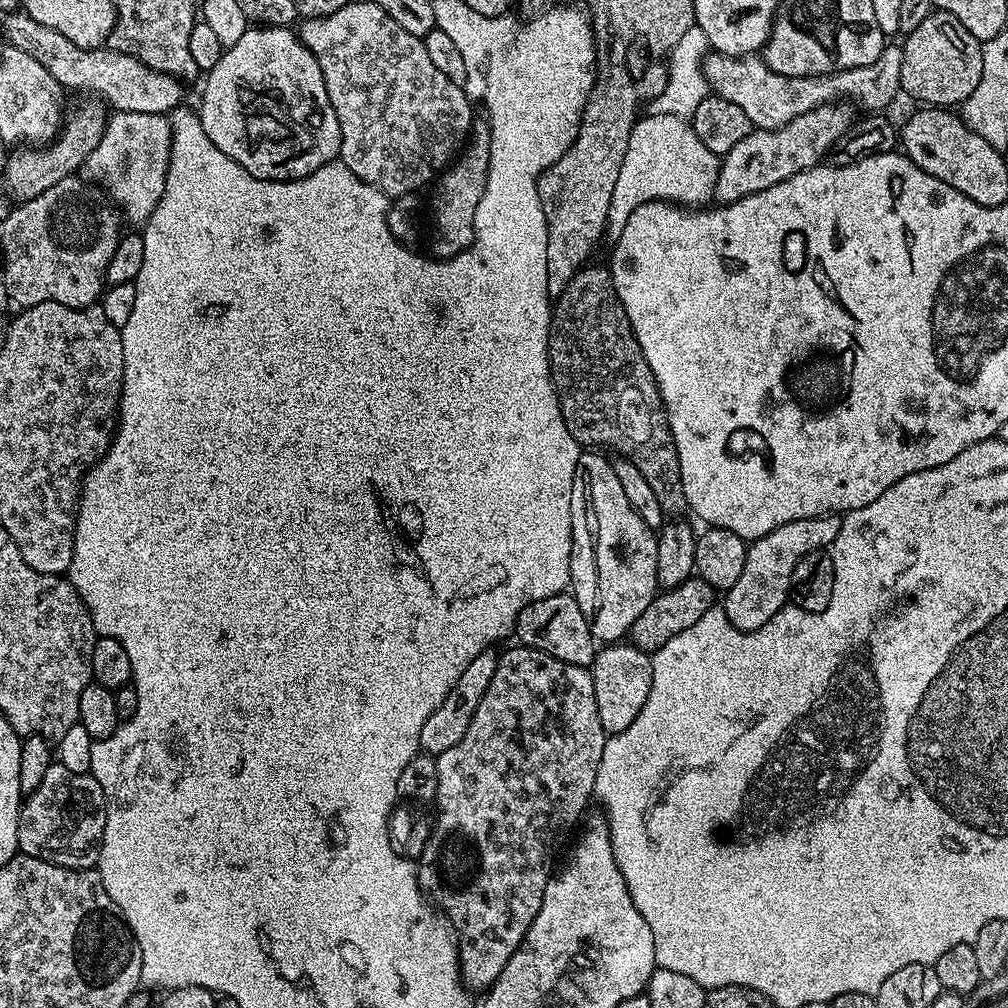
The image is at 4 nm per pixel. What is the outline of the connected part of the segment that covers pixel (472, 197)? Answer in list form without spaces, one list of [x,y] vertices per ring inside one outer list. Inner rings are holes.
[[[484,142],[471,144],[463,149],[459,159],[439,177],[435,185],[436,232],[440,235],[440,245],[437,246],[435,255],[440,258],[456,256],[476,239],[476,211],[488,185],[488,146]]]

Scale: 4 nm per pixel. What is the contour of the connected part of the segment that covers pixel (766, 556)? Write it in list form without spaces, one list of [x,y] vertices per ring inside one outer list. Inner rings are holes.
[[[836,514],[802,518],[798,522],[786,522],[786,526],[778,526],[778,530],[770,530],[770,534],[751,541],[746,566],[738,582],[734,582],[734,586],[722,596],[724,613],[732,625],[743,632],[753,632],[766,626],[778,610],[786,607],[792,590],[794,566],[798,566],[800,559],[808,552],[818,552],[831,546],[834,538],[838,538],[840,522],[841,517]]]

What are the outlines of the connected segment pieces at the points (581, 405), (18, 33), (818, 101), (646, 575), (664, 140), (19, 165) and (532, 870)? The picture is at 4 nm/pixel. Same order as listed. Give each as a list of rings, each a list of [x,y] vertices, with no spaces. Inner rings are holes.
[[[585,266],[562,289],[554,304],[552,336],[548,340],[548,357],[552,367],[552,380],[560,394],[560,409],[568,427],[568,434],[582,446],[609,444],[620,451],[632,465],[645,475],[653,487],[658,504],[670,518],[681,517],[687,511],[685,487],[682,486],[681,462],[676,443],[668,425],[668,415],[660,397],[660,388],[654,374],[638,346],[638,338],[630,326],[630,318],[622,306],[607,267]]]
[[[24,10],[5,15],[3,19],[4,30],[8,34],[7,41],[16,48],[26,50],[26,54],[38,58],[38,62],[42,62],[42,66],[50,70],[50,74],[65,90],[78,88],[82,92],[88,92],[84,94],[101,98],[119,112],[134,114],[162,116],[185,103],[184,88],[180,85],[183,83],[169,72],[159,72],[138,58],[127,56],[125,52],[116,52],[107,46],[74,46],[74,42],[70,42],[66,34],[58,34],[58,30],[50,30],[50,26],[34,22],[34,18],[30,18]]]
[[[885,47],[884,53],[870,66],[837,72],[834,76],[783,76],[765,64],[763,59],[723,56],[720,52],[709,51],[704,58],[704,73],[709,89],[715,95],[746,110],[746,118],[750,118],[753,129],[781,128],[786,126],[786,122],[798,118],[798,114],[806,114],[841,98],[857,100],[862,107],[868,108],[864,110],[884,110],[895,98],[896,92],[901,91],[902,51],[899,47]]]
[[[584,450],[580,453],[580,461],[576,467],[576,477],[574,478],[574,490],[572,491],[572,583],[571,591],[574,593],[582,610],[588,613],[592,626],[592,635],[600,642],[620,642],[631,633],[634,622],[650,606],[650,602],[658,595],[658,585],[656,583],[656,571],[658,570],[658,550],[656,549],[657,533],[642,522],[642,518],[630,506],[630,501],[626,498],[626,490],[622,490],[622,482],[618,482],[618,474],[614,474],[612,469],[613,461],[607,460],[604,456],[599,456],[599,451]]]
[[[645,114],[632,127],[624,146],[622,170],[614,182],[614,194],[608,211],[609,221],[623,222],[638,206],[651,200],[662,200],[681,206],[700,206],[716,190],[721,157],[709,150],[694,134],[691,123],[674,114]]]
[[[88,98],[85,104],[80,104],[72,113],[65,115],[62,127],[59,129],[60,137],[53,144],[45,143],[43,146],[20,146],[8,160],[2,172],[2,178],[8,184],[8,191],[17,201],[33,200],[39,196],[51,193],[67,176],[79,173],[85,162],[90,158],[94,146],[102,142],[104,128],[110,119],[110,112],[99,99]]]
[[[523,646],[515,647],[516,648],[510,649],[505,656],[501,655],[499,657],[494,678],[490,682],[490,686],[486,690],[486,694],[482,698],[482,702],[478,702],[478,710],[474,710],[474,718],[470,722],[470,730],[466,730],[466,735],[462,737],[462,742],[458,742],[458,746],[450,746],[450,750],[446,750],[441,754],[441,756],[436,757],[436,765],[438,766],[438,794],[436,795],[434,801],[434,807],[436,807],[440,813],[436,816],[436,828],[434,824],[434,827],[431,829],[428,837],[428,843],[424,845],[424,852],[420,857],[418,857],[418,875],[420,878],[420,886],[430,897],[431,903],[435,905],[441,913],[443,913],[448,923],[452,925],[458,937],[458,947],[460,950],[460,974],[465,985],[472,990],[475,990],[475,988],[488,990],[492,987],[492,984],[495,983],[502,972],[506,970],[506,964],[510,962],[510,958],[516,953],[517,950],[519,950],[520,943],[524,941],[526,930],[530,930],[530,926],[534,922],[534,918],[542,906],[542,898],[544,897],[544,891],[546,890],[548,881],[551,880],[554,875],[552,859],[556,856],[556,847],[559,846],[560,840],[566,839],[567,836],[571,834],[572,827],[579,822],[580,815],[583,814],[584,807],[588,804],[588,799],[593,799],[596,791],[596,779],[598,778],[598,766],[602,762],[602,750],[604,749],[604,742],[606,739],[604,727],[598,718],[598,702],[596,701],[596,695],[594,694],[594,682],[592,681],[591,671],[587,668],[579,668],[573,664],[562,662],[558,658],[554,658],[550,654],[546,654],[537,648],[525,648]]]

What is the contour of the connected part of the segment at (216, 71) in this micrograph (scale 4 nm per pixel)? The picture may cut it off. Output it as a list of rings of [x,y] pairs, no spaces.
[[[252,26],[249,27],[238,42],[227,45],[218,62],[207,73],[208,81],[204,84],[204,101],[198,107],[198,115],[204,124],[208,136],[216,145],[222,149],[234,162],[243,166],[251,176],[256,176],[260,180],[301,180],[304,176],[314,174],[322,166],[326,166],[340,155],[342,146],[342,130],[340,129],[340,119],[332,105],[332,99],[328,93],[328,81],[324,78],[324,68],[320,65],[319,58],[313,54],[306,45],[301,42],[299,35],[288,26]]]

